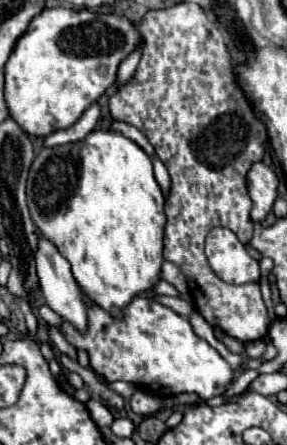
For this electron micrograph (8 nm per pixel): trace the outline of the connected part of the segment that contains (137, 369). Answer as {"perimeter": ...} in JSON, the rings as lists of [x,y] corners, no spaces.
{"perimeter":[[[149,296],[133,298],[125,308],[123,320],[113,318],[97,304],[89,304],[87,316],[89,328],[85,334],[79,334],[71,324],[63,324],[63,334],[77,350],[89,352],[91,368],[105,382],[125,380],[141,388],[153,386],[161,398],[187,392],[197,394],[201,400],[225,394],[233,382],[231,366],[213,346],[193,332],[189,320]]]}

